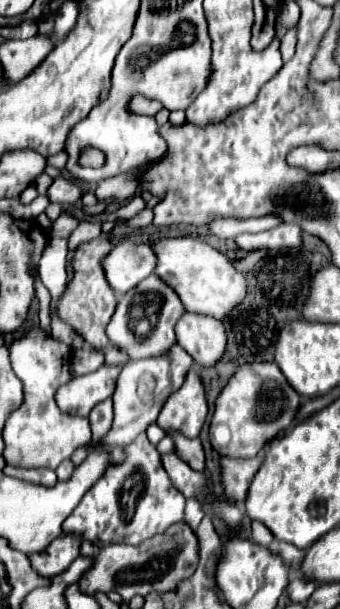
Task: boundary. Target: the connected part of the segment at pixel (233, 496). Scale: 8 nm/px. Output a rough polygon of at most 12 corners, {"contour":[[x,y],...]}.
{"contour":[[274,437],[256,457],[220,457],[224,495],[242,503]]}

